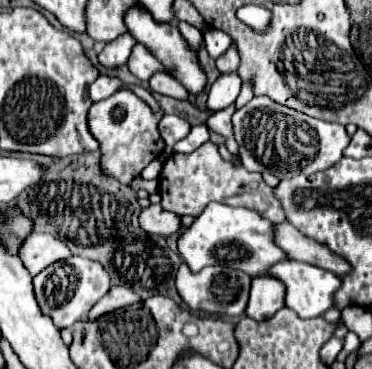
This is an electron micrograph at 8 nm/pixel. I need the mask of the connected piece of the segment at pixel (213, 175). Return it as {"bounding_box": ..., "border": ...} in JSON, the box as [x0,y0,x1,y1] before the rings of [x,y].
{"bounding_box":[158,143,284,223],"border":[[[204,143],[194,153],[182,155],[174,153],[162,167],[162,173],[158,177],[158,193],[162,195],[162,207],[176,213],[176,215],[192,215],[198,217],[204,207],[212,201],[226,203],[232,207],[246,207],[258,211],[264,219],[272,223],[284,223],[282,207],[278,205],[278,199],[272,193],[272,187],[268,187],[260,173],[250,173],[244,169],[242,161],[232,163],[224,161],[216,149],[214,143]]]}

